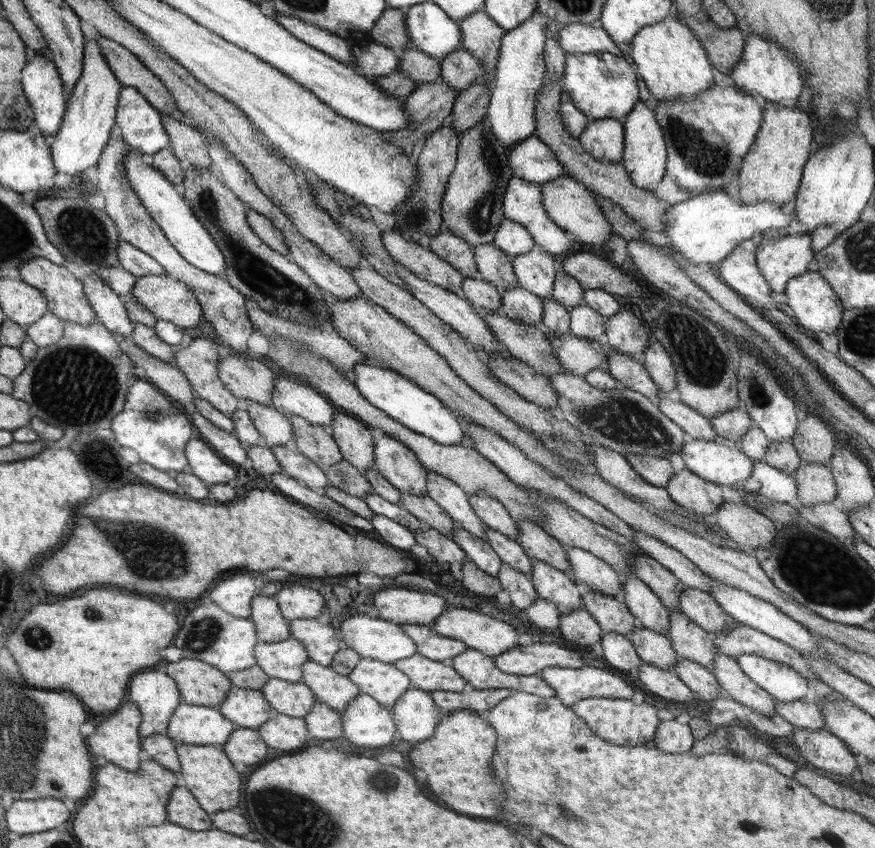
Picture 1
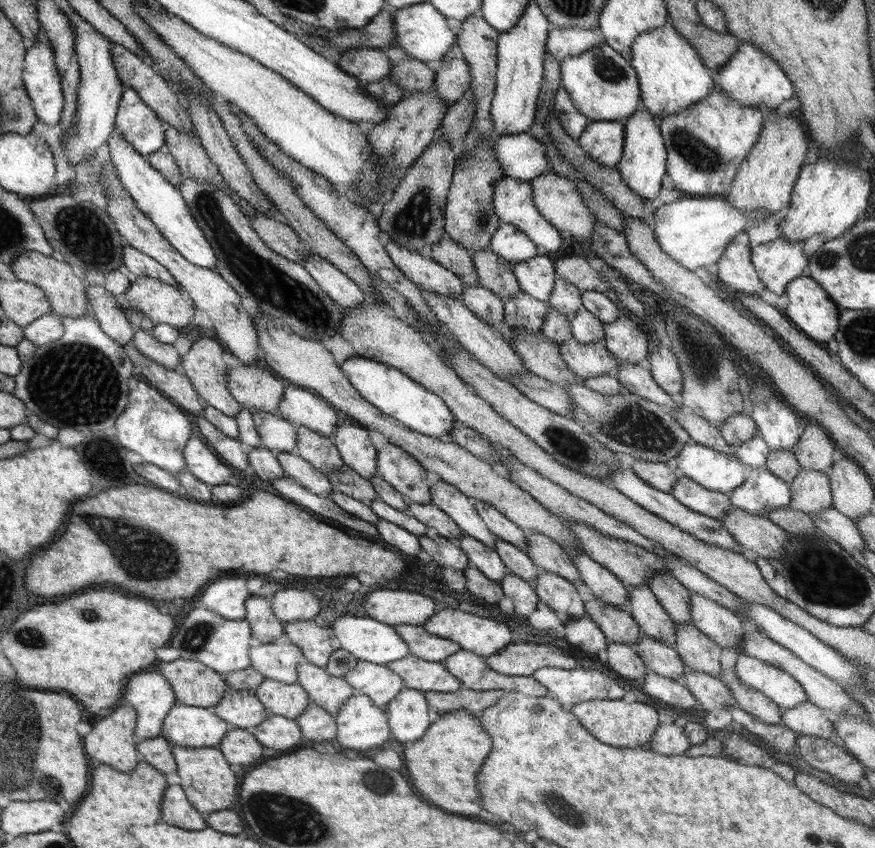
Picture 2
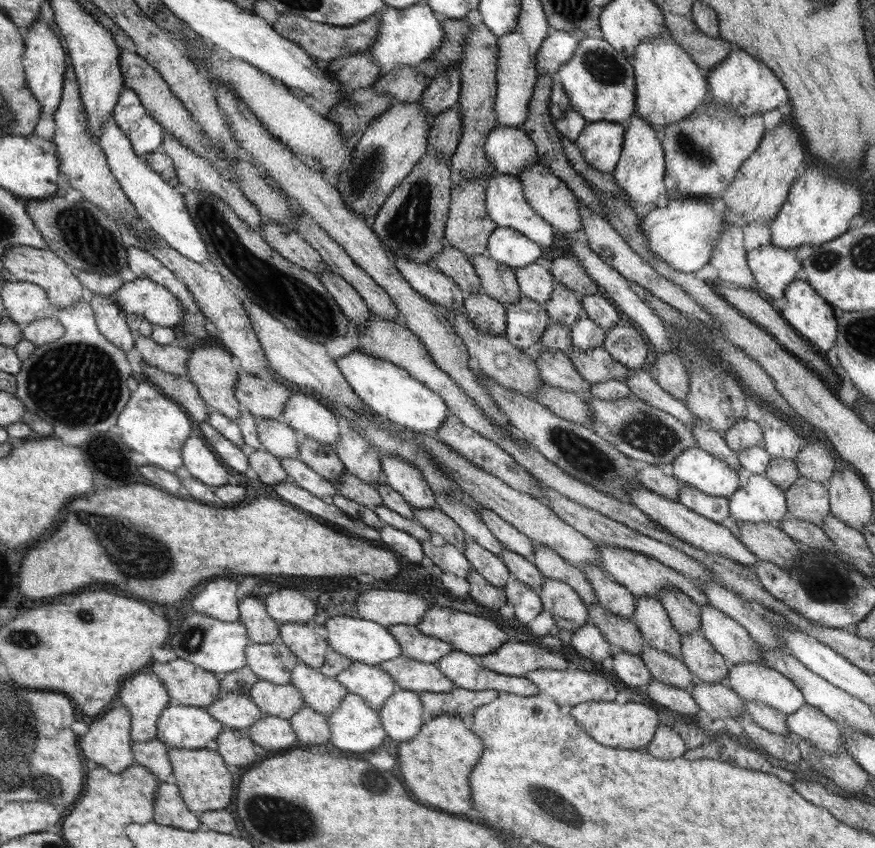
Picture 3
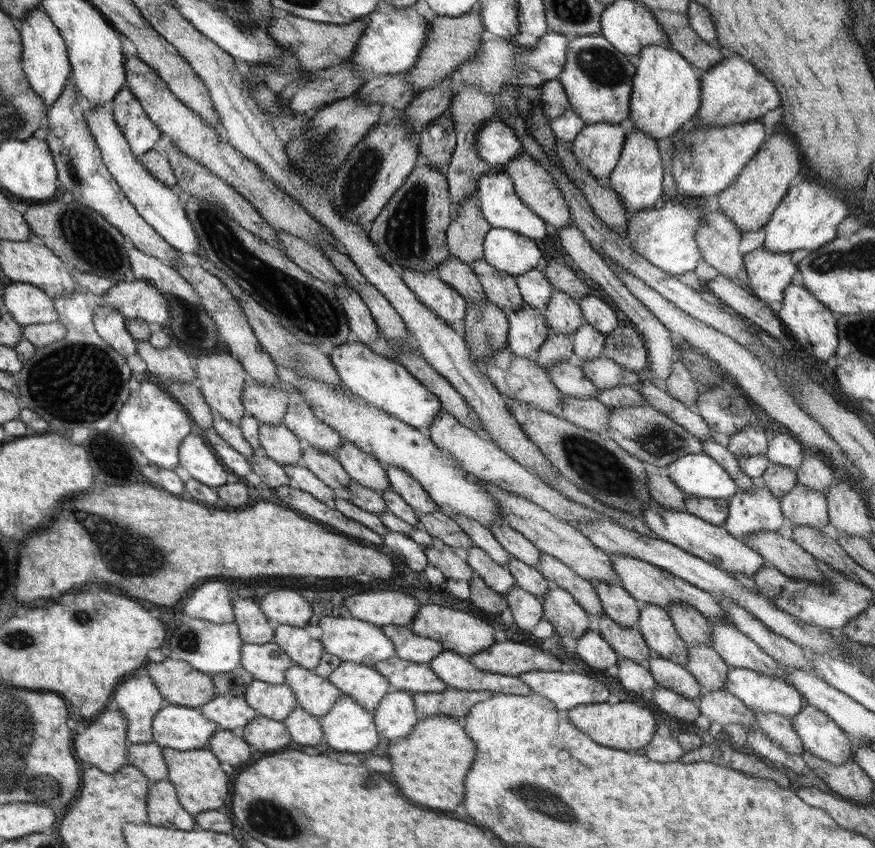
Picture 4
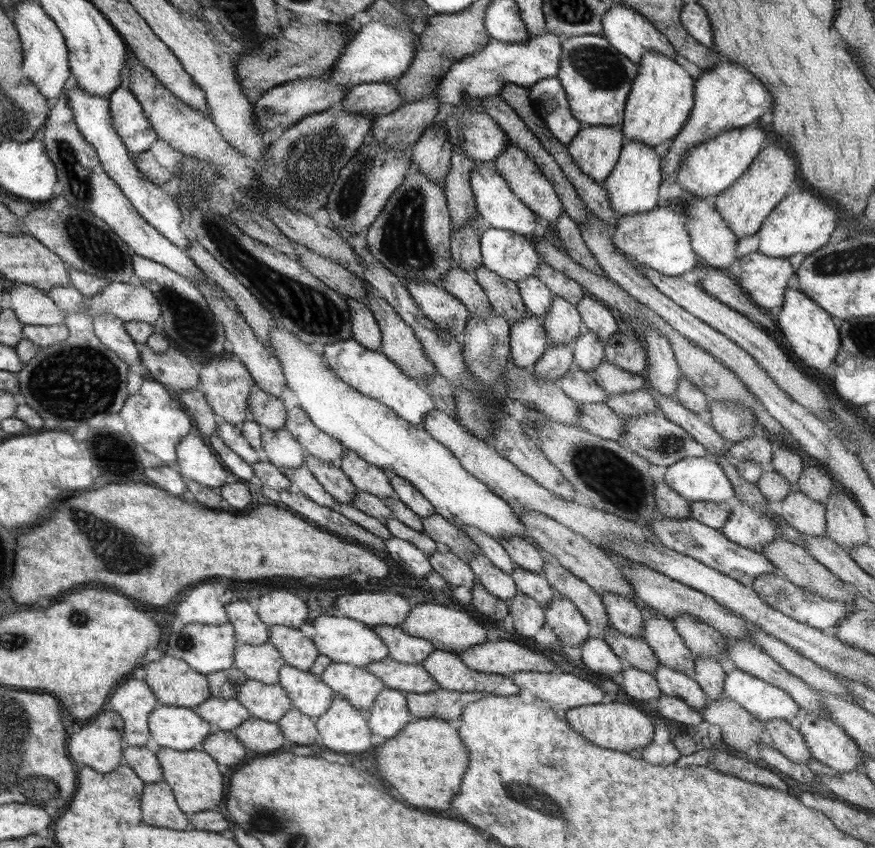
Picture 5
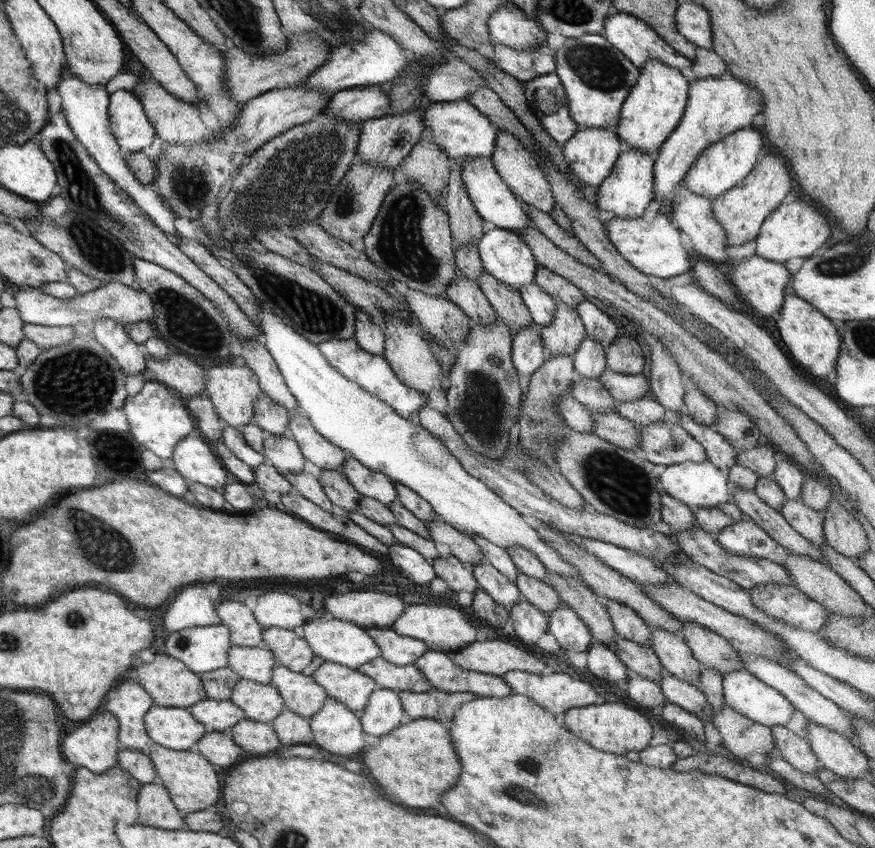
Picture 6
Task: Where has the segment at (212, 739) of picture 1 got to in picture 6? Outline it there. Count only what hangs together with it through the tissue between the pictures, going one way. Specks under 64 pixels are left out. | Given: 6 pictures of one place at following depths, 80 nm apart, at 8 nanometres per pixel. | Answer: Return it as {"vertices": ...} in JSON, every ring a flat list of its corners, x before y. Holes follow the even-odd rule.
{"vertices":[[154,706,148,710,146,729,154,743,169,750,198,752,198,742,207,733,206,726,184,707]]}

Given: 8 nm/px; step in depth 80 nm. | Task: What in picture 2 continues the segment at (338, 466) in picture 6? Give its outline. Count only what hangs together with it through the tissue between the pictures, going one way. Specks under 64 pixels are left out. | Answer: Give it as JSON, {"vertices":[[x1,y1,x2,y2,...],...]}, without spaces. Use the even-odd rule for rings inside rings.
{"vertices":[[292,383,285,385,277,414,288,422,297,424,297,427,302,425,328,437,341,424,332,405,328,406,328,402,319,395]]}

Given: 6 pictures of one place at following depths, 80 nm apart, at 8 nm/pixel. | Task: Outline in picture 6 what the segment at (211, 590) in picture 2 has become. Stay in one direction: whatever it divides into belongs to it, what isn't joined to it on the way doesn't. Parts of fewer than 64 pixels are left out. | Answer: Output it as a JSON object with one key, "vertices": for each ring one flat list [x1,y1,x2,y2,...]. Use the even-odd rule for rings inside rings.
{"vertices":[[190,586,184,590,184,596,178,594,162,616,164,632,168,635,182,629,196,626,214,626,221,623,221,618,214,610,214,602,206,596,202,586]]}

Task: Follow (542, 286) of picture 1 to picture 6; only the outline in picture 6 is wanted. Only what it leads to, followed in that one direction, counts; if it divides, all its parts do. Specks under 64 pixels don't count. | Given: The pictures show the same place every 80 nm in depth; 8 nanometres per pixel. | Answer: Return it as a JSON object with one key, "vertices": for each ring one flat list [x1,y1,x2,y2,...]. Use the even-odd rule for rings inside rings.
{"vertices":[[531,282,531,284,523,286,519,293,534,318,534,324,543,328,555,320,556,299,548,294,542,286]]}

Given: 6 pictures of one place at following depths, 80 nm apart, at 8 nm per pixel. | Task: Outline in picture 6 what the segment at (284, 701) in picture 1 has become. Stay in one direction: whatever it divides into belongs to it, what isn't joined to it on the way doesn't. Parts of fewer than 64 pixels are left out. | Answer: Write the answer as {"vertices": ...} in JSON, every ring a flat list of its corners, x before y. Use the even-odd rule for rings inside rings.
{"vertices":[[238,679,233,685,229,699,244,711,248,720,271,723,286,708,282,695,272,684]]}

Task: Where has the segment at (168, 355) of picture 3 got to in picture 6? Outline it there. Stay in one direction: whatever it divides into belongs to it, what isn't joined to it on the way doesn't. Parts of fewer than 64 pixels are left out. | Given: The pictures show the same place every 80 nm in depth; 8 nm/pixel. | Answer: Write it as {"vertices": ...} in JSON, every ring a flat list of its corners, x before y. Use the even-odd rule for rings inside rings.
{"vertices":[[176,354,171,358,156,360,147,356,148,370,156,380,166,387,172,387,182,398,190,398,205,393,207,388,206,370,188,356]]}

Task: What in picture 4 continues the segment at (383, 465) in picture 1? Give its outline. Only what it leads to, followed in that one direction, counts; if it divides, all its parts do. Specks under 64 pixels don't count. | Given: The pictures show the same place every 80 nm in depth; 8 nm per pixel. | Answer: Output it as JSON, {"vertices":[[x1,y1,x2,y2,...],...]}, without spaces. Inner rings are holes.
{"vertices":[[398,467,386,468,388,479,391,480,390,489,394,490,404,501,406,501,417,514,430,514,438,511,439,506,432,501,428,492,416,482,416,479,408,476,404,470]]}

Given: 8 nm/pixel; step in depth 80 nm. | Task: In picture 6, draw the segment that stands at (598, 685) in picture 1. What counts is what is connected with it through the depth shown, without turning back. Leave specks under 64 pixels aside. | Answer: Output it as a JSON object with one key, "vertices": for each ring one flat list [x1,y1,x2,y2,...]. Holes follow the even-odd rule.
{"vertices":[[510,671,501,676,504,682,511,687,512,692,523,694,531,698,534,702,544,707,544,710,551,712,562,718,565,711,572,708,594,705,598,693,594,691,589,683,574,679,570,675,562,672,549,671,546,674,530,674,528,672]]}

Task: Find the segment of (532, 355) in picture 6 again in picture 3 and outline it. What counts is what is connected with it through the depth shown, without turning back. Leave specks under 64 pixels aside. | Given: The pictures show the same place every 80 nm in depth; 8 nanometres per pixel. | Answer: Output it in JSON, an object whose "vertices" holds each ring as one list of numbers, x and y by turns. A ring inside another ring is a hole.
{"vertices":[[524,296,518,302,506,304,506,338,521,351,540,342,547,328,553,324,553,318,547,309,538,302]]}

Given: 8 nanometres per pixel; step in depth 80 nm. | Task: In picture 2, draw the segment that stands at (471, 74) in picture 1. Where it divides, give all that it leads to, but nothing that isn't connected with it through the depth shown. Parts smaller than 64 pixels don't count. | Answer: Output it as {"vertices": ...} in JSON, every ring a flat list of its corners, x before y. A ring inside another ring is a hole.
{"vertices":[[457,45,436,64,435,93,448,105,462,98,470,86,470,71]]}

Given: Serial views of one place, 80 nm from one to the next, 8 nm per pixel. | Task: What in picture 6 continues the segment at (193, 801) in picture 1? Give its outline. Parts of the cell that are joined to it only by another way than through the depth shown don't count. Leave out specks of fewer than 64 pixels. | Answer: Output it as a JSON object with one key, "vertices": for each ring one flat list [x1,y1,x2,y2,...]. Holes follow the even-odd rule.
{"vertices":[[142,784,138,794,139,824,160,828,162,830,188,830,186,813,180,812,171,801,170,791,162,784]]}

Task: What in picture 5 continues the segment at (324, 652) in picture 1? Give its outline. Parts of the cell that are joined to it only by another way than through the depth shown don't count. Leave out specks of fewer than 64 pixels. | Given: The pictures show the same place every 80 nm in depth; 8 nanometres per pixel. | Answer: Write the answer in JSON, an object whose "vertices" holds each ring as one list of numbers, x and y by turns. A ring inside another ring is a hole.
{"vertices":[[276,625,270,628,271,642,282,653,286,664,309,671,314,660,318,658,318,647,314,640,308,640,300,629]]}

